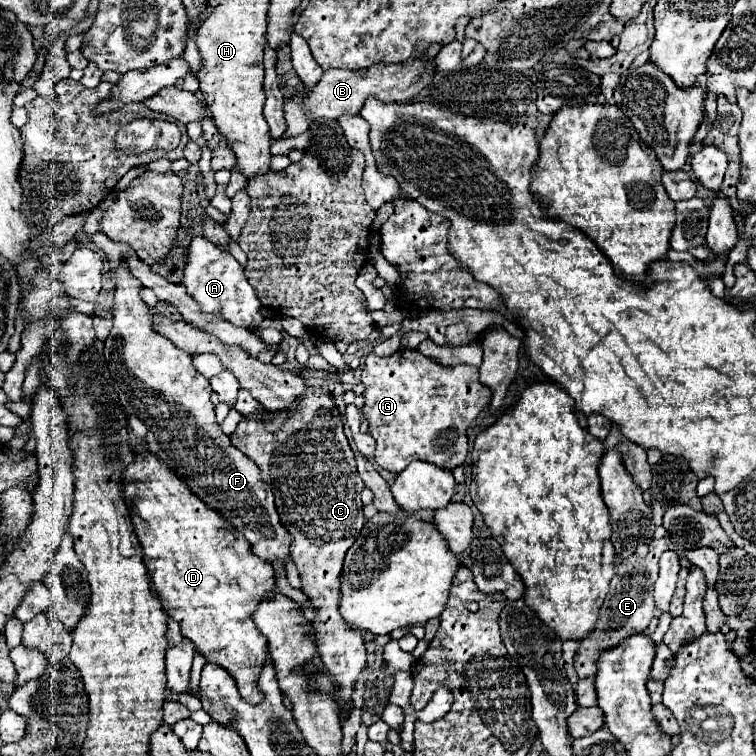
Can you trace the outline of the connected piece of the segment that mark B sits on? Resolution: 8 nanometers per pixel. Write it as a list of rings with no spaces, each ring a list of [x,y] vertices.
[[[416,53],[416,57],[408,59],[406,63],[398,65],[376,65],[362,71],[348,71],[348,69],[328,69],[322,79],[314,85],[314,89],[306,89],[304,93],[294,93],[292,97],[284,99],[284,119],[286,119],[286,131],[284,137],[294,137],[304,131],[308,131],[310,123],[316,119],[338,119],[344,113],[358,115],[364,107],[364,99],[376,97],[378,101],[394,101],[394,103],[406,103],[416,93],[420,93],[430,81],[432,81],[434,69],[426,63],[424,53]]]

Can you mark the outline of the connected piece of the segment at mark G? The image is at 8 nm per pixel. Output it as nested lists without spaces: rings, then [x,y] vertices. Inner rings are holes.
[[[400,349],[390,357],[376,357],[370,353],[366,357],[360,381],[366,385],[364,413],[370,423],[370,435],[376,439],[374,461],[392,473],[400,473],[414,459],[424,459],[444,469],[454,469],[462,465],[468,455],[468,435],[466,429],[490,403],[490,387],[482,385],[478,379],[478,367],[474,365],[454,365],[444,367],[436,359],[420,355],[416,349]]]

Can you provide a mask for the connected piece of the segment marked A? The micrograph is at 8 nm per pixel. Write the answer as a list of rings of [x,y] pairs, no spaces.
[[[204,235],[194,237],[188,247],[186,259],[188,261],[184,265],[182,285],[192,295],[192,299],[200,305],[202,313],[210,313],[218,319],[230,321],[232,325],[250,329],[250,331],[262,327],[262,321],[264,321],[264,315],[260,311],[262,303],[246,279],[244,267],[222,245],[212,243]]]

